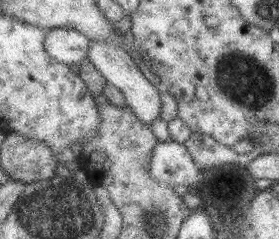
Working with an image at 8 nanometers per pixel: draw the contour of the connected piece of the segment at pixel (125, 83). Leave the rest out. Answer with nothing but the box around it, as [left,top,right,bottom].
[87,40,159,125]

